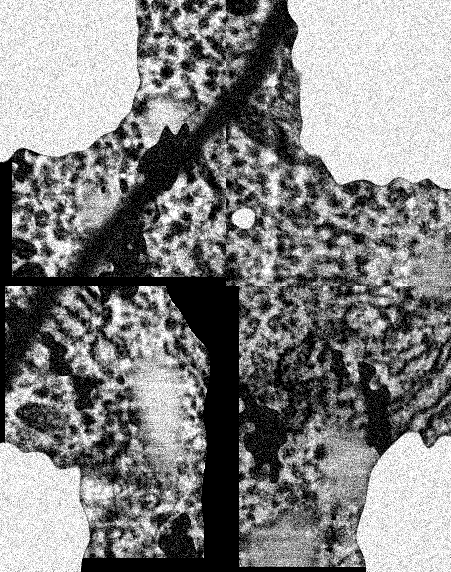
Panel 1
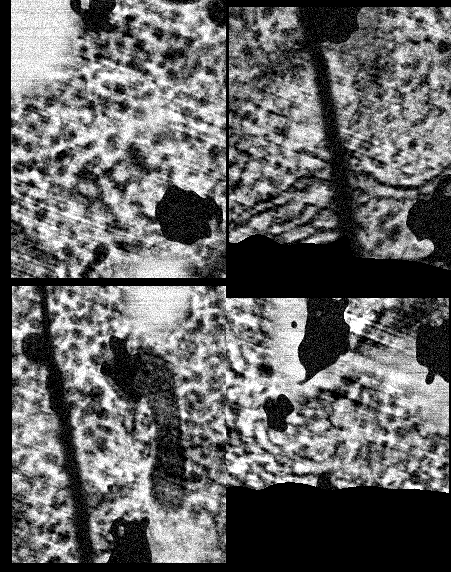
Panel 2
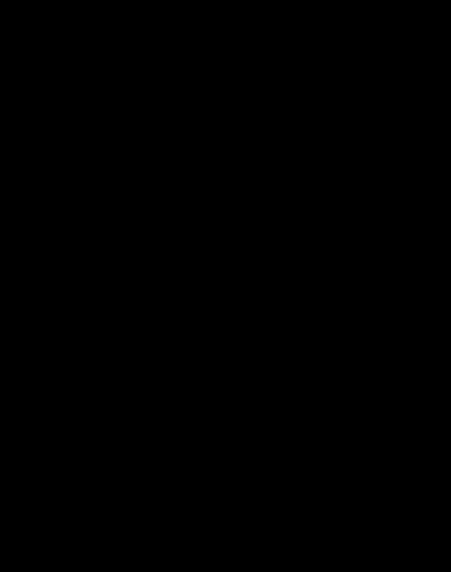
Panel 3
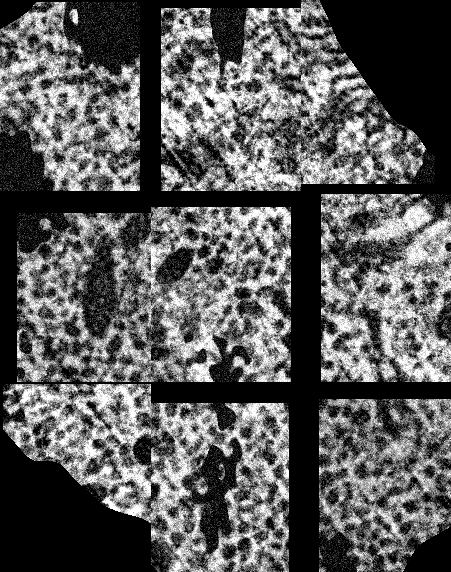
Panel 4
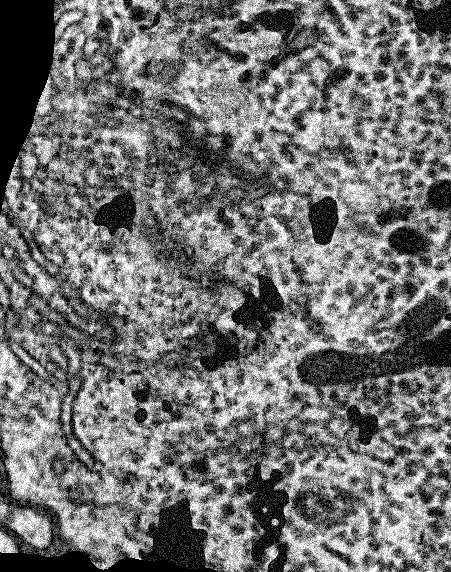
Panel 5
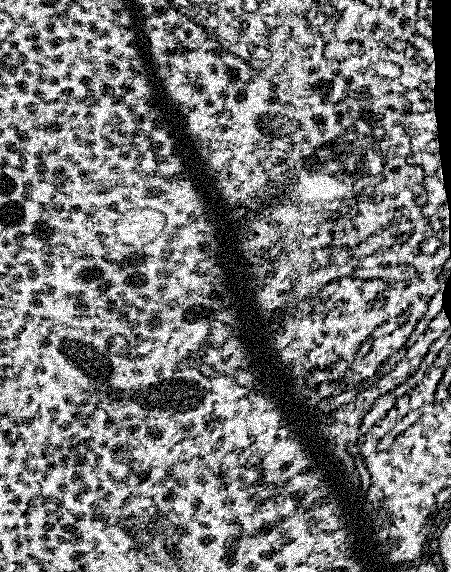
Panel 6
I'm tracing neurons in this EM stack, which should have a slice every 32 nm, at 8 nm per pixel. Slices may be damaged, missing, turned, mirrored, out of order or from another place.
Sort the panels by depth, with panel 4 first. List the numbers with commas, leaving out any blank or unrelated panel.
4, 1, 6, 5, 2

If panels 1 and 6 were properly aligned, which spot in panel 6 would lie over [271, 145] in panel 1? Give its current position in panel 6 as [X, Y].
[103, 382]

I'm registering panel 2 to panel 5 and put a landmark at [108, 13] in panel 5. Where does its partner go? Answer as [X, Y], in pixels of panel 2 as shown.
[261, 398]

